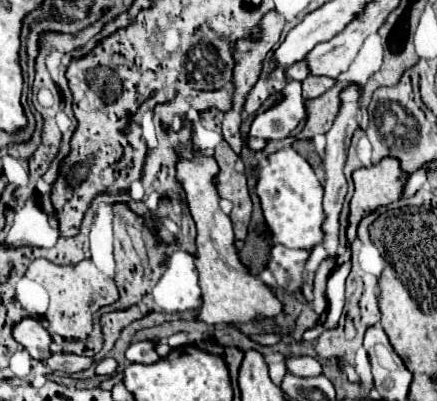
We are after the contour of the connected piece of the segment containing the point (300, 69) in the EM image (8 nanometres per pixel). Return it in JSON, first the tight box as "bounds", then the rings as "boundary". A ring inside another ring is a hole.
{"bounds":[287,61,311,81],"boundary":[[[297,61],[295,65],[291,65],[291,67],[287,69],[287,77],[289,77],[289,79],[303,81],[307,75],[311,75],[311,71],[307,69],[307,61]]]}

